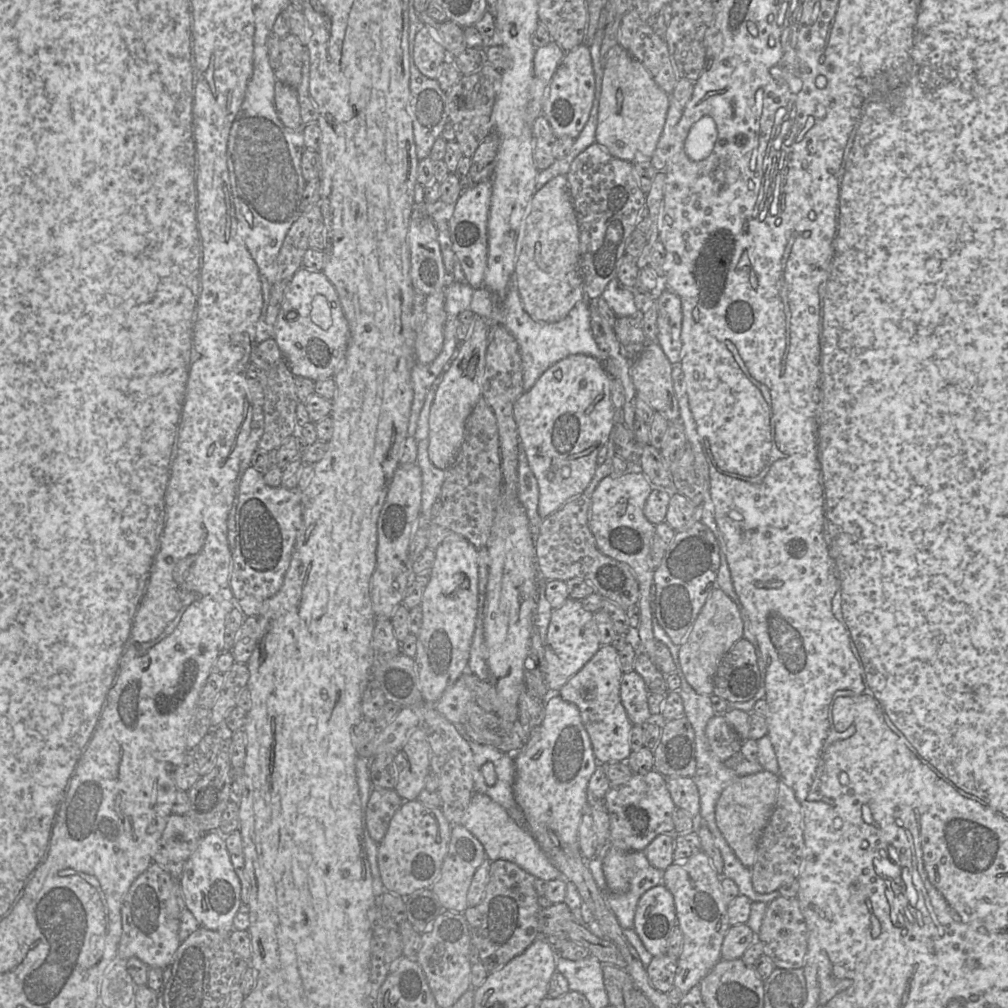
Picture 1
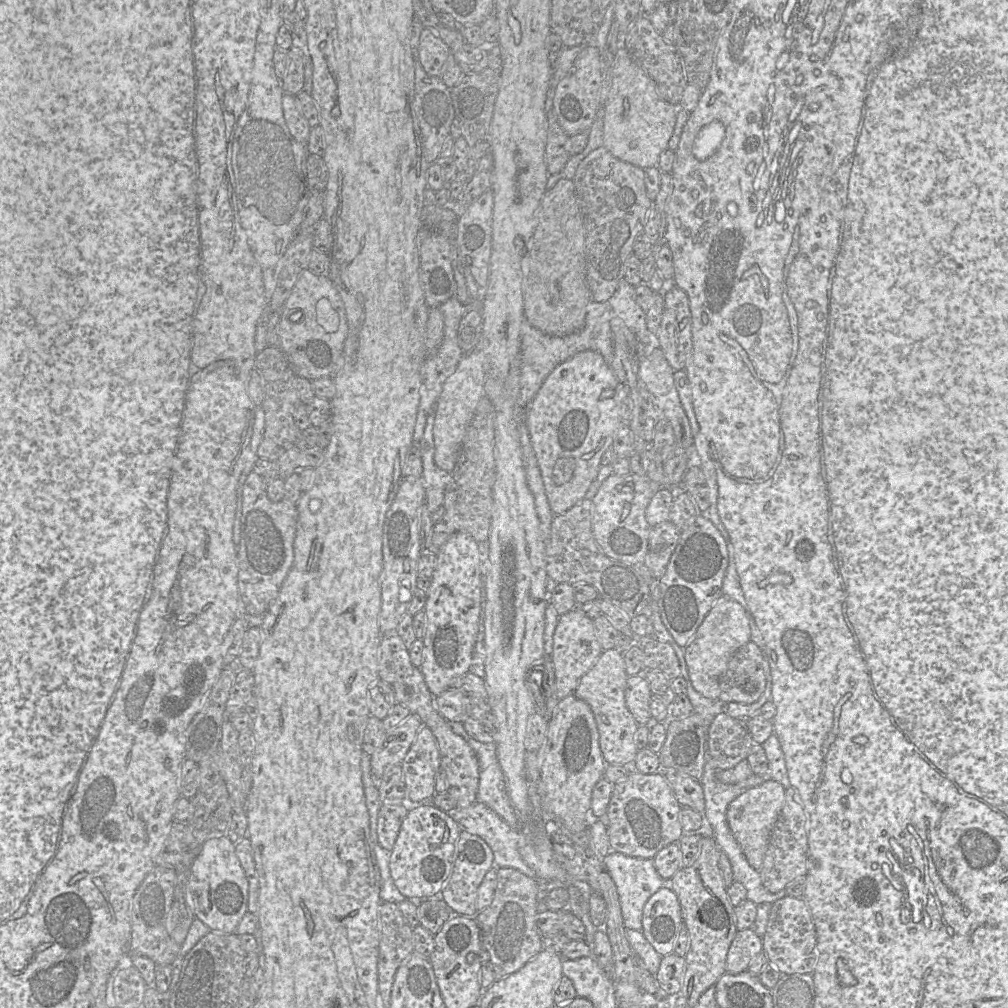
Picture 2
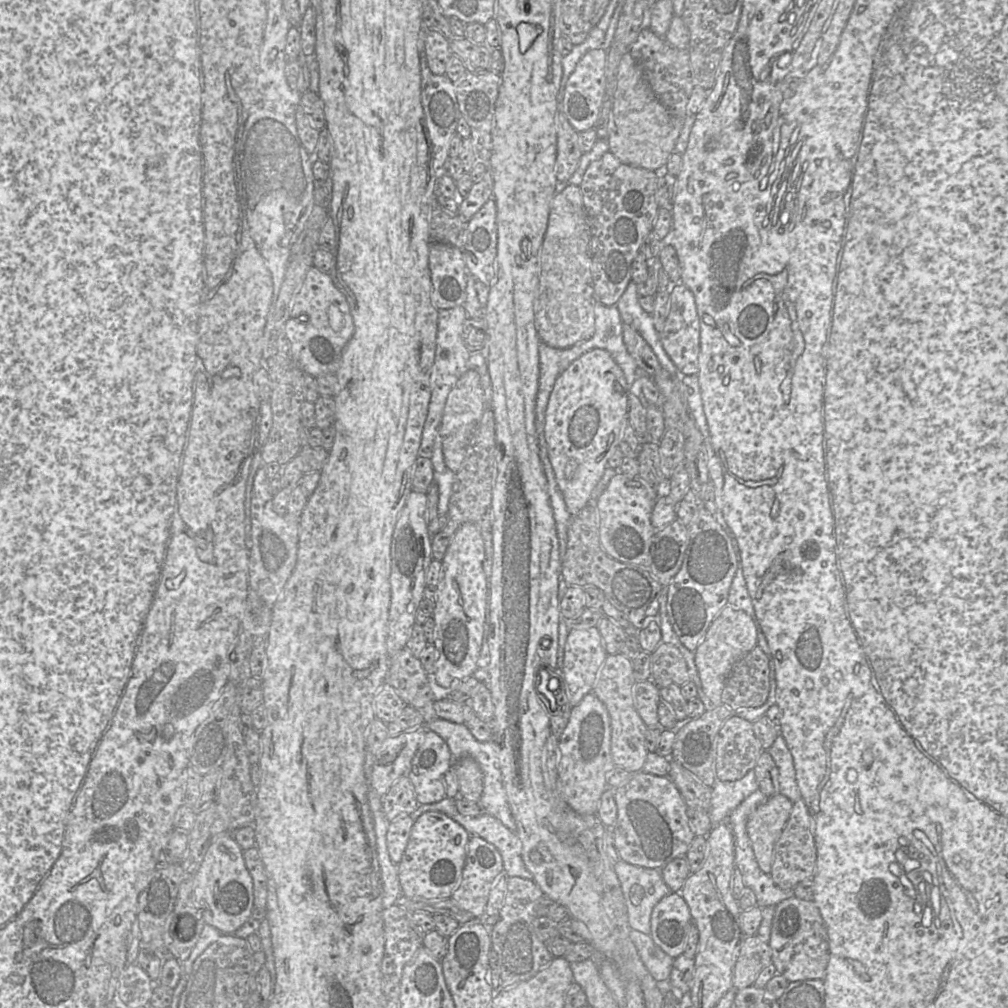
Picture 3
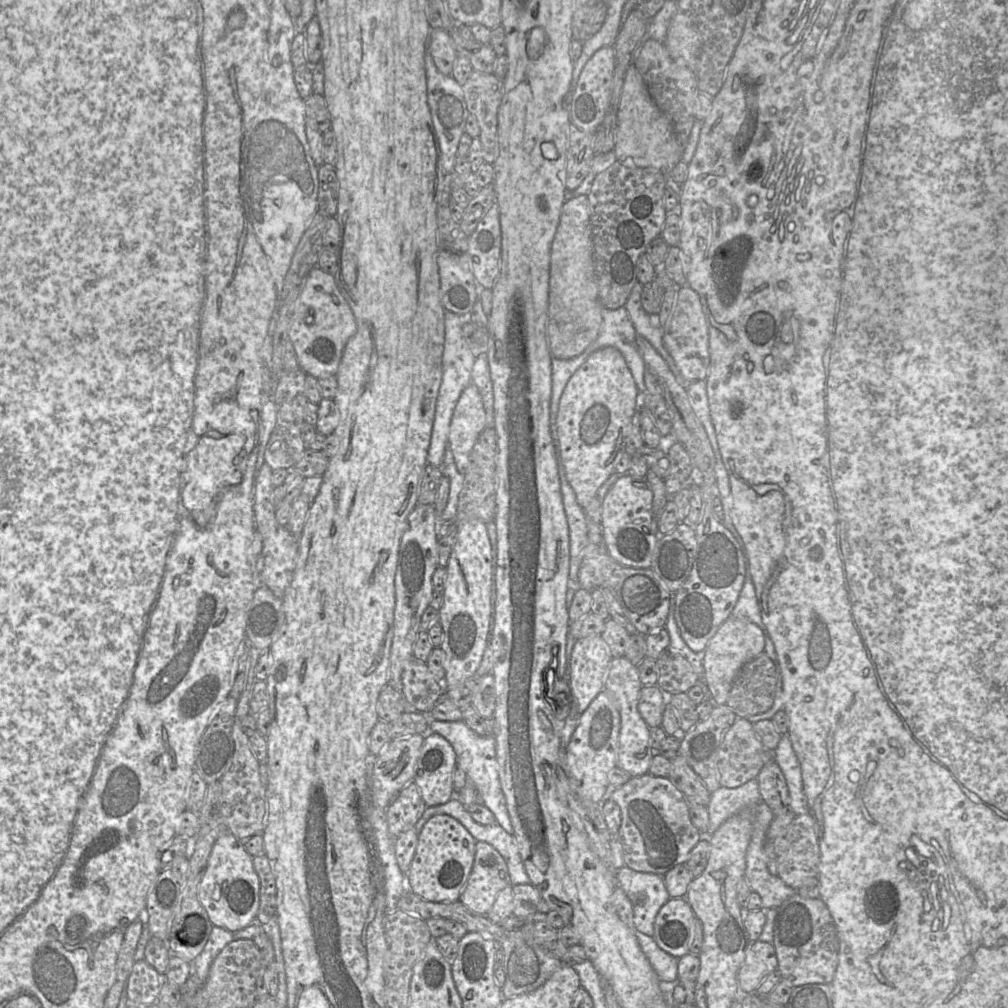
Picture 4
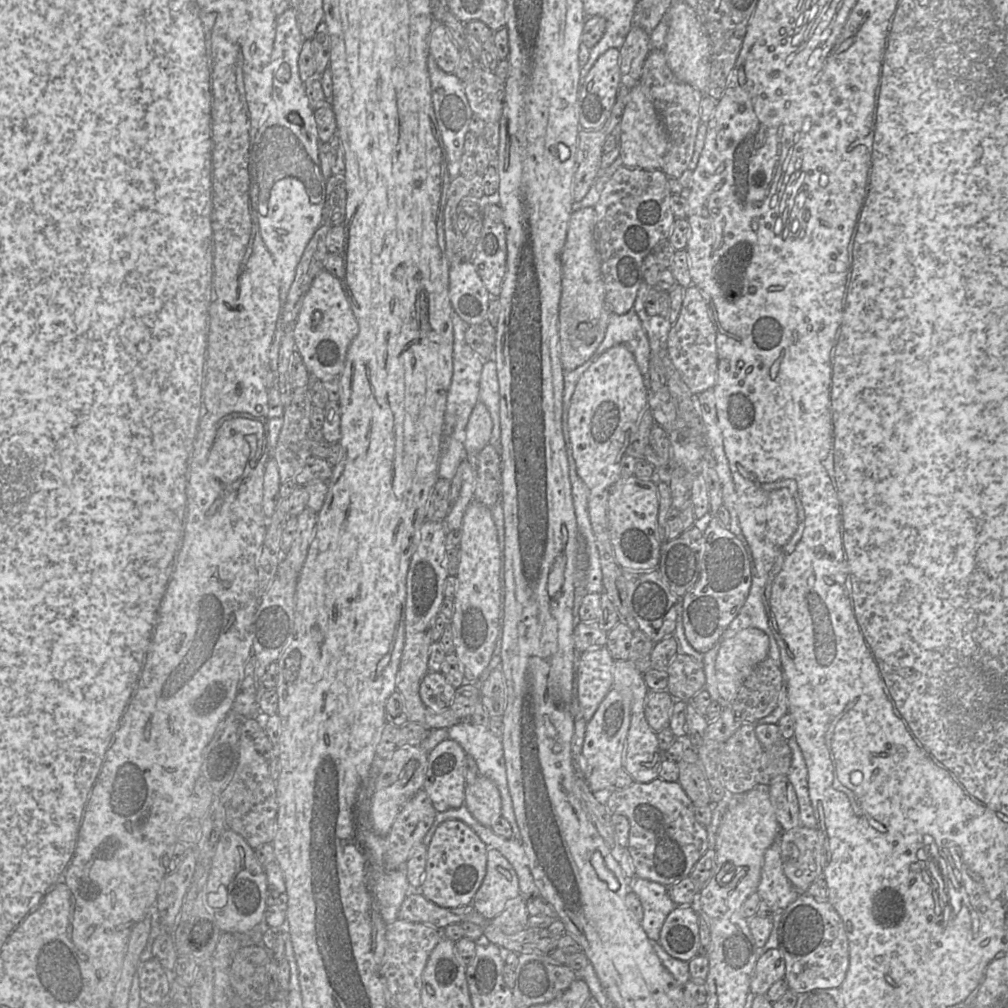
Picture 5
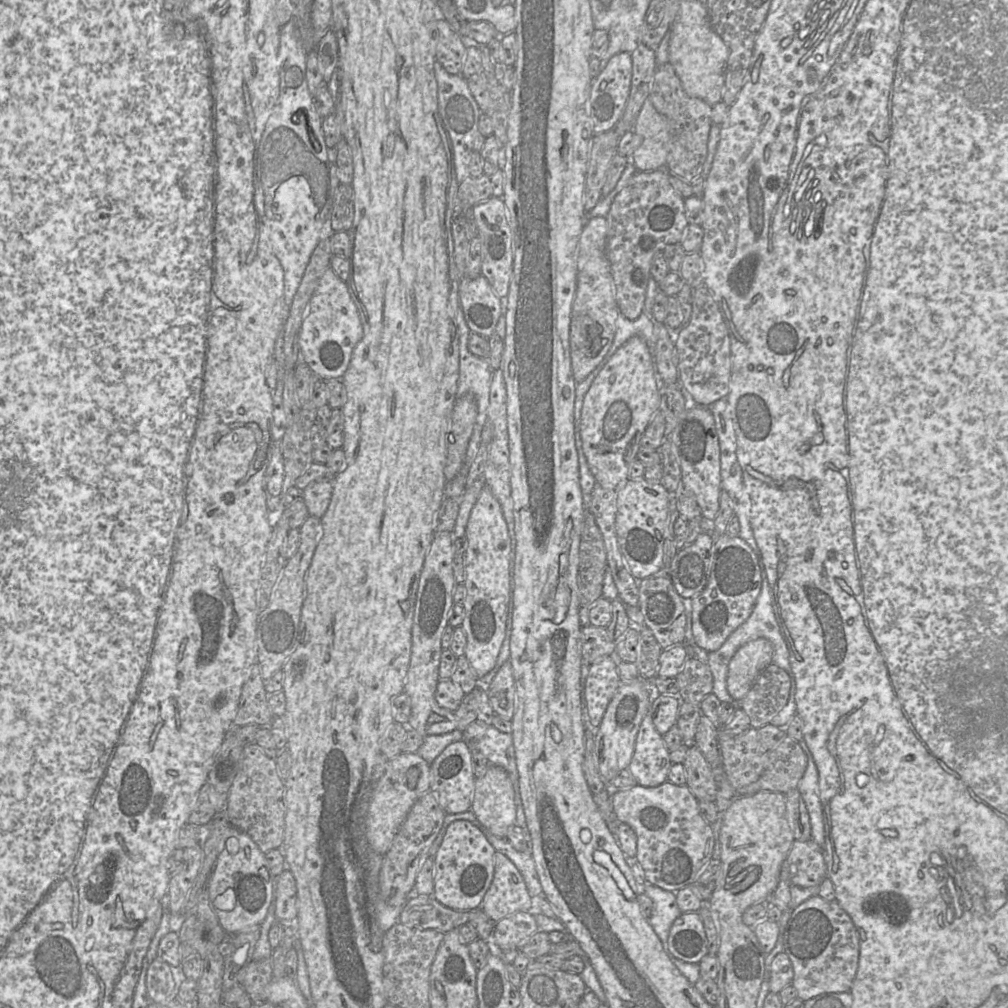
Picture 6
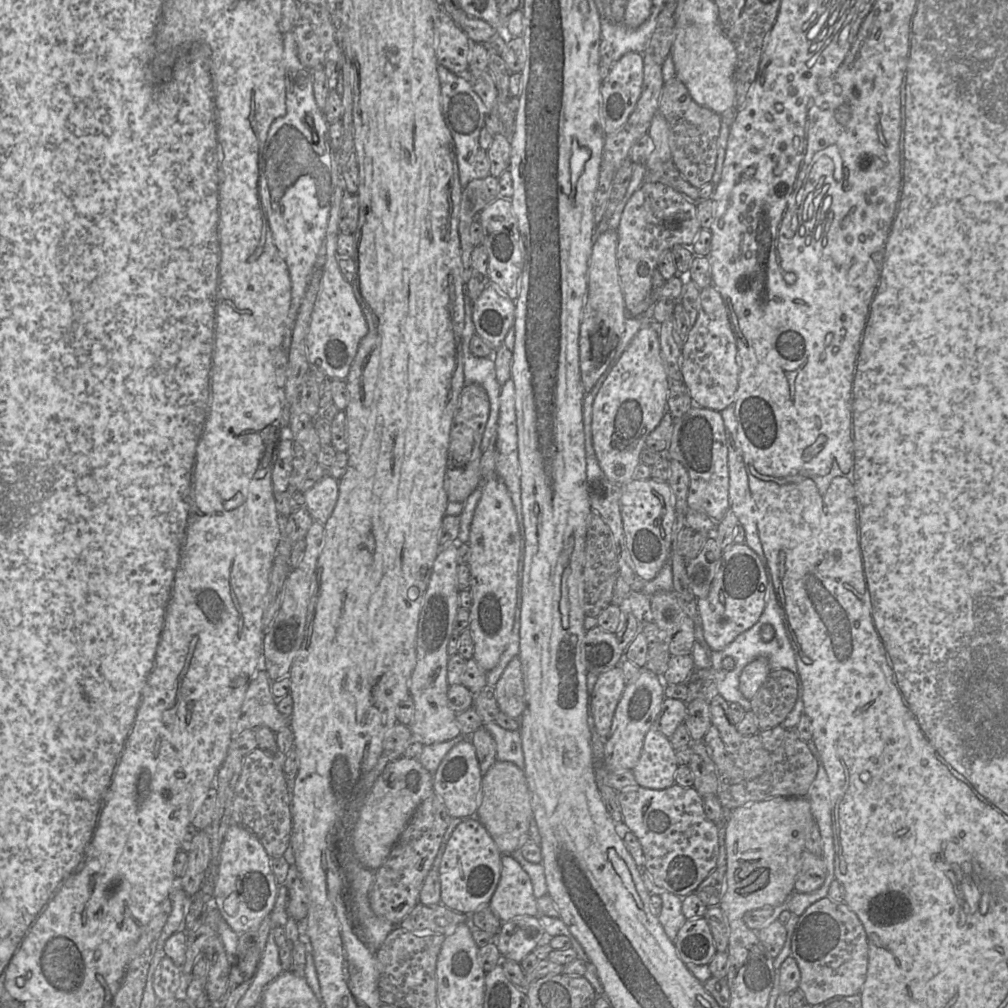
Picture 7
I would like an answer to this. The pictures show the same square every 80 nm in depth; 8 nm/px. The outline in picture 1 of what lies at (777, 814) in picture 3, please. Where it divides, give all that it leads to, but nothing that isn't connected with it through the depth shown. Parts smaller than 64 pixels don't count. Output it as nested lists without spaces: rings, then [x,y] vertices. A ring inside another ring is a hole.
[[[766,770],[736,777],[717,801],[716,824],[734,854],[747,868],[752,868],[755,863],[758,842],[774,809],[779,782],[779,776]]]

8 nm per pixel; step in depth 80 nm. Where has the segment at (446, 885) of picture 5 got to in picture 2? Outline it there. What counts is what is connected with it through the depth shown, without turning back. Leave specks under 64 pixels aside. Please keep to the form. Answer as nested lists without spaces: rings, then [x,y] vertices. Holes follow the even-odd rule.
[[[422,803],[409,810],[390,851],[389,867],[397,890],[408,900],[438,897],[449,881],[456,858],[456,844],[462,829],[442,809]]]

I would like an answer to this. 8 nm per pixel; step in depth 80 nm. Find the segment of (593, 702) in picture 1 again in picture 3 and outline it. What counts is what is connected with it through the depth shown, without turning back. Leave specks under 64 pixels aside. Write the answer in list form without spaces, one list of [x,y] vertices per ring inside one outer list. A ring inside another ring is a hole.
[[[622,653],[608,654],[594,682],[592,692],[606,707],[611,725],[611,755],[615,766],[630,773],[642,771],[647,754],[645,734],[648,729],[635,709],[633,687],[636,680],[631,660]]]

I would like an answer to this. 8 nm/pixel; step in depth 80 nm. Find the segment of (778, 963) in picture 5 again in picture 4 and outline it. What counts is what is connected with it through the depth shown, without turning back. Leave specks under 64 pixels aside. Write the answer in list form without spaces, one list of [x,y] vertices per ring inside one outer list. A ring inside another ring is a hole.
[[[753,941],[738,971],[740,991],[755,993],[761,982],[776,970],[778,970],[778,959],[773,943]]]

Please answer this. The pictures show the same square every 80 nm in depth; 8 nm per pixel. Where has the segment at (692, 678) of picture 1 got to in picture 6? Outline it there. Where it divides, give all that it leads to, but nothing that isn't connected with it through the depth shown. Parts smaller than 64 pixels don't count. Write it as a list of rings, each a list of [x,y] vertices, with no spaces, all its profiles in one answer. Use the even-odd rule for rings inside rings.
[[[764,638],[741,646],[728,663],[727,690],[734,700],[748,693],[760,672],[772,663],[773,648]]]

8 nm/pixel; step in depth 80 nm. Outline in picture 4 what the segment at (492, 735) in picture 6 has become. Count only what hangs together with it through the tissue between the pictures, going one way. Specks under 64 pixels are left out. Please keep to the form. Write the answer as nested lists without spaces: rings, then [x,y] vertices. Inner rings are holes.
[[[431,719],[429,728],[431,732],[441,735],[451,744],[456,754],[457,767],[463,769],[466,773],[467,784],[474,785],[477,789],[481,803],[494,814],[496,823],[514,836],[515,830],[499,779],[495,738],[488,735],[477,735],[463,721],[449,722]]]

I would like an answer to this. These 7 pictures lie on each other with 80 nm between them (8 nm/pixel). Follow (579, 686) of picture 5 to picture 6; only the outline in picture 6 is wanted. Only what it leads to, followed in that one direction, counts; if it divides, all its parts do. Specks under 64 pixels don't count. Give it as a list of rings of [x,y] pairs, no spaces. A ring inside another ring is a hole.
[[[606,657],[589,665],[587,678],[582,685],[582,710],[584,700],[594,727],[601,724],[606,709],[621,684],[616,657]]]

